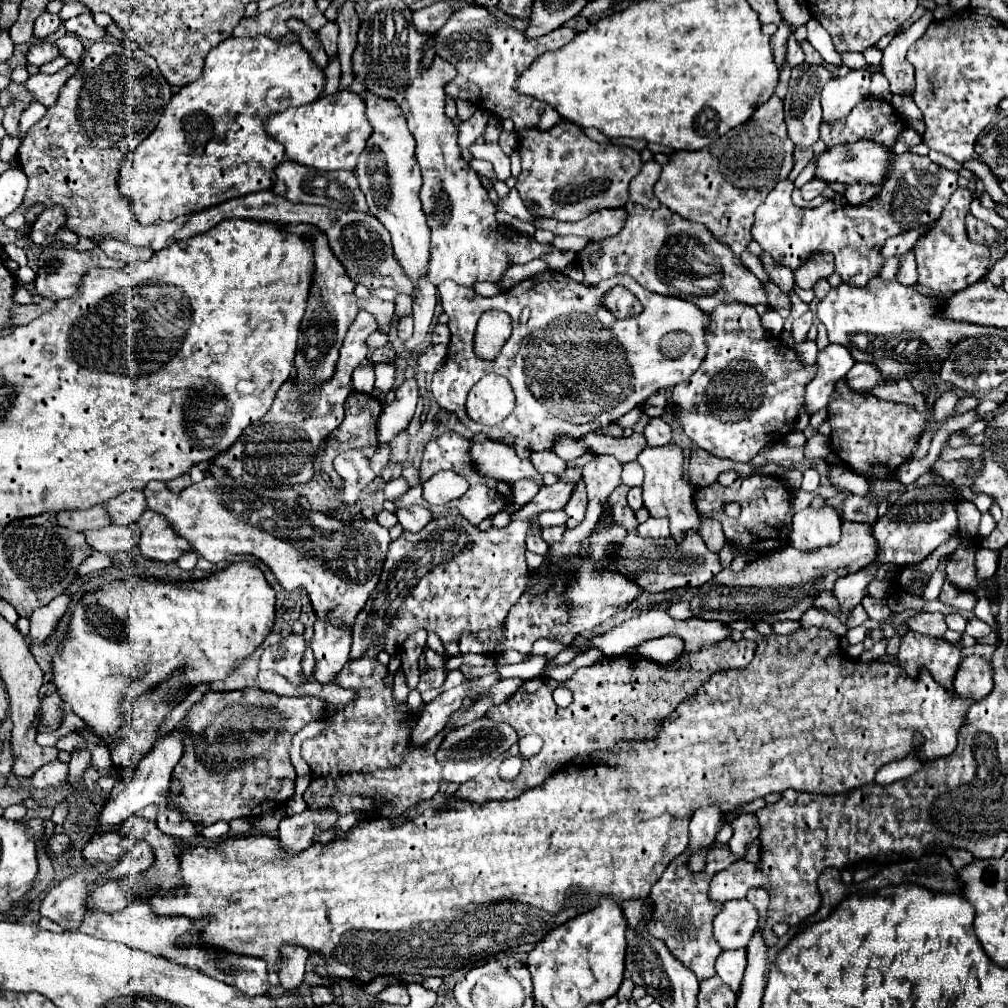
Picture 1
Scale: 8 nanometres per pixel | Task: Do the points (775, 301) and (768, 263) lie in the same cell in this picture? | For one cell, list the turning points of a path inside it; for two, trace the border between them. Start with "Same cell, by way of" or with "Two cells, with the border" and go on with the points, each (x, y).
Two cells, with the border (770, 281), (775, 283), (775, 285), (778, 285), (781, 288), (781, 291), (783, 291), (783, 293), (788, 294)

